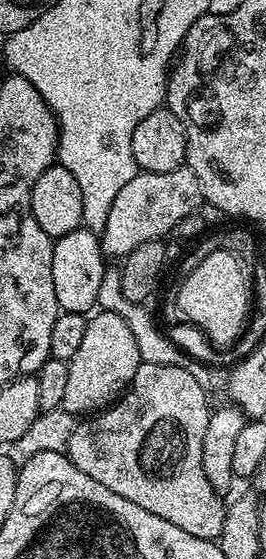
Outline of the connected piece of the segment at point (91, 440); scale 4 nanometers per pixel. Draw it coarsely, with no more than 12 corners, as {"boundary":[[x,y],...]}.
{"boundary":[[143,362],[65,454],[124,501],[217,541],[207,388]]}

